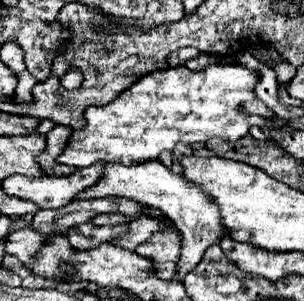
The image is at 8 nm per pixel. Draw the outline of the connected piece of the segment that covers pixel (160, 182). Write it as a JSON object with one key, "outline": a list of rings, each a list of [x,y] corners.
{"outline":[[[149,160],[145,164],[135,164],[135,166],[105,164],[105,176],[101,176],[101,180],[97,180],[97,184],[89,188],[89,192],[81,192],[81,196],[77,198],[91,200],[91,198],[105,198],[105,196],[119,196],[119,198],[131,198],[143,202],[147,206],[163,210],[175,222],[175,228],[183,238],[181,260],[177,264],[177,274],[173,276],[173,280],[177,282],[183,282],[185,274],[191,272],[201,262],[205,250],[211,244],[217,244],[219,238],[223,236],[217,204],[213,204],[211,198],[205,192],[201,192],[201,188],[193,188],[193,184],[183,180],[181,174],[173,174],[157,160]]]}

